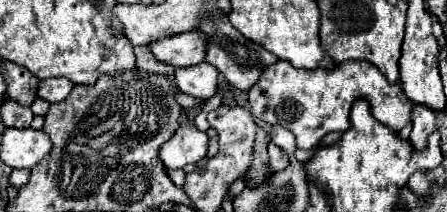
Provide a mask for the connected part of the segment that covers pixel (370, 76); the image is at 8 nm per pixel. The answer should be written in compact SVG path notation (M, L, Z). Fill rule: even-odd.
M276 60L268 68L264 68L262 76L258 78L258 82L248 90L248 102L250 102L252 114L256 118L260 118L262 122L266 122L266 124L282 124L284 128L294 132L296 146L300 150L312 150L314 146L320 144L320 140L326 134L330 134L330 132L344 132L346 128L350 128L348 126L348 116L350 116L352 102L356 98L366 98L370 102L370 110L374 112L374 118L380 120L384 126L392 128L394 132L400 132L402 126L406 126L410 122L412 102L396 86L388 84L388 80L382 76L382 72L378 72L378 68L374 68L374 64L370 64L366 60L342 62L342 64L336 64L334 68L316 68L316 70L300 70L300 68L294 68L286 60ZM286 102L294 106L294 112L292 112L290 118L288 118L288 114L278 112L278 108L282 108Z

